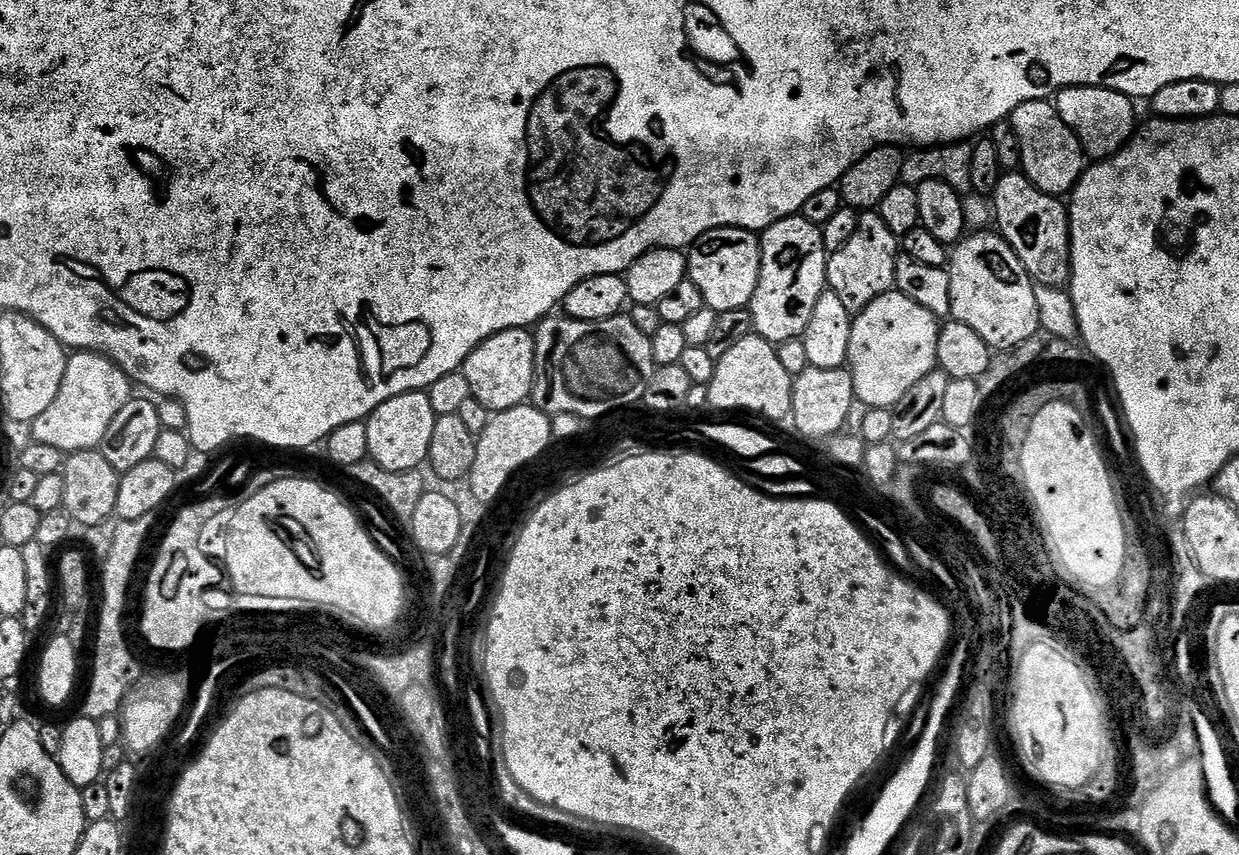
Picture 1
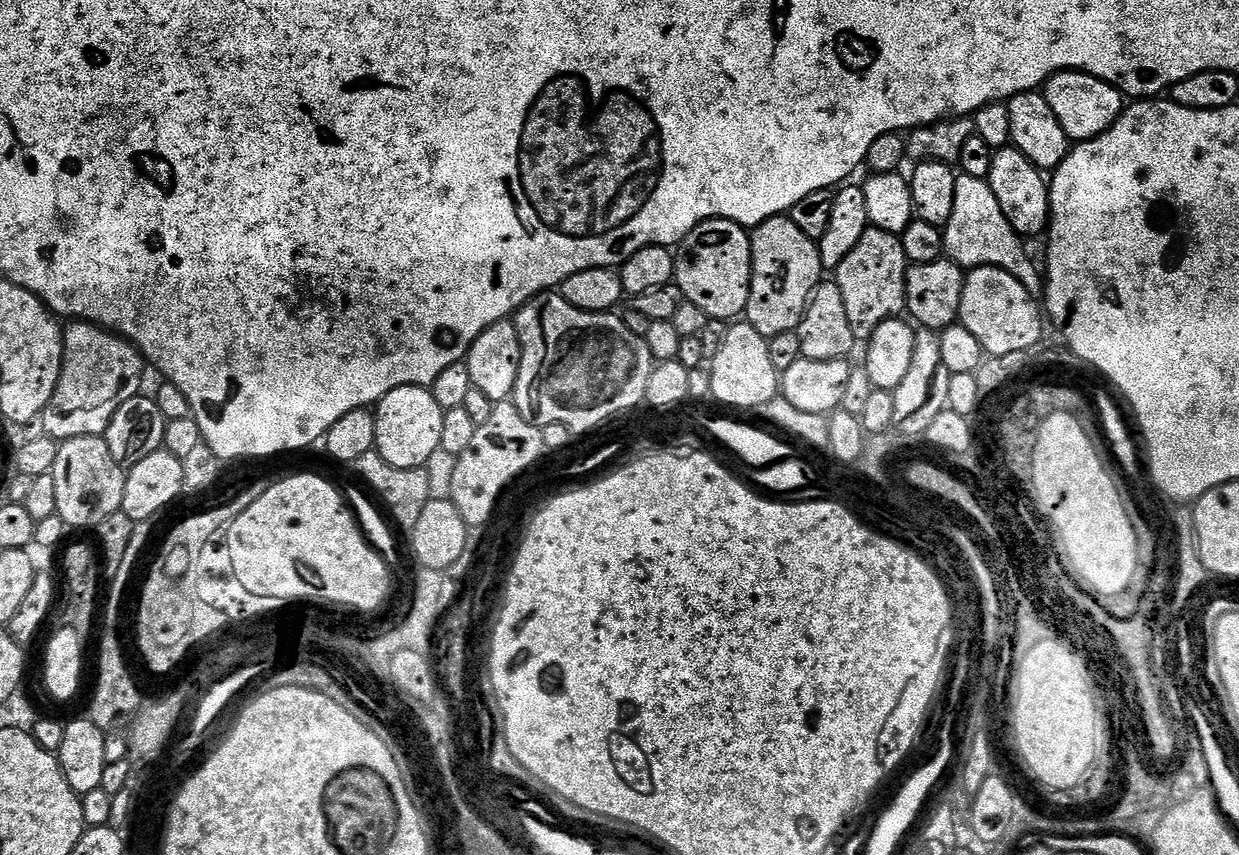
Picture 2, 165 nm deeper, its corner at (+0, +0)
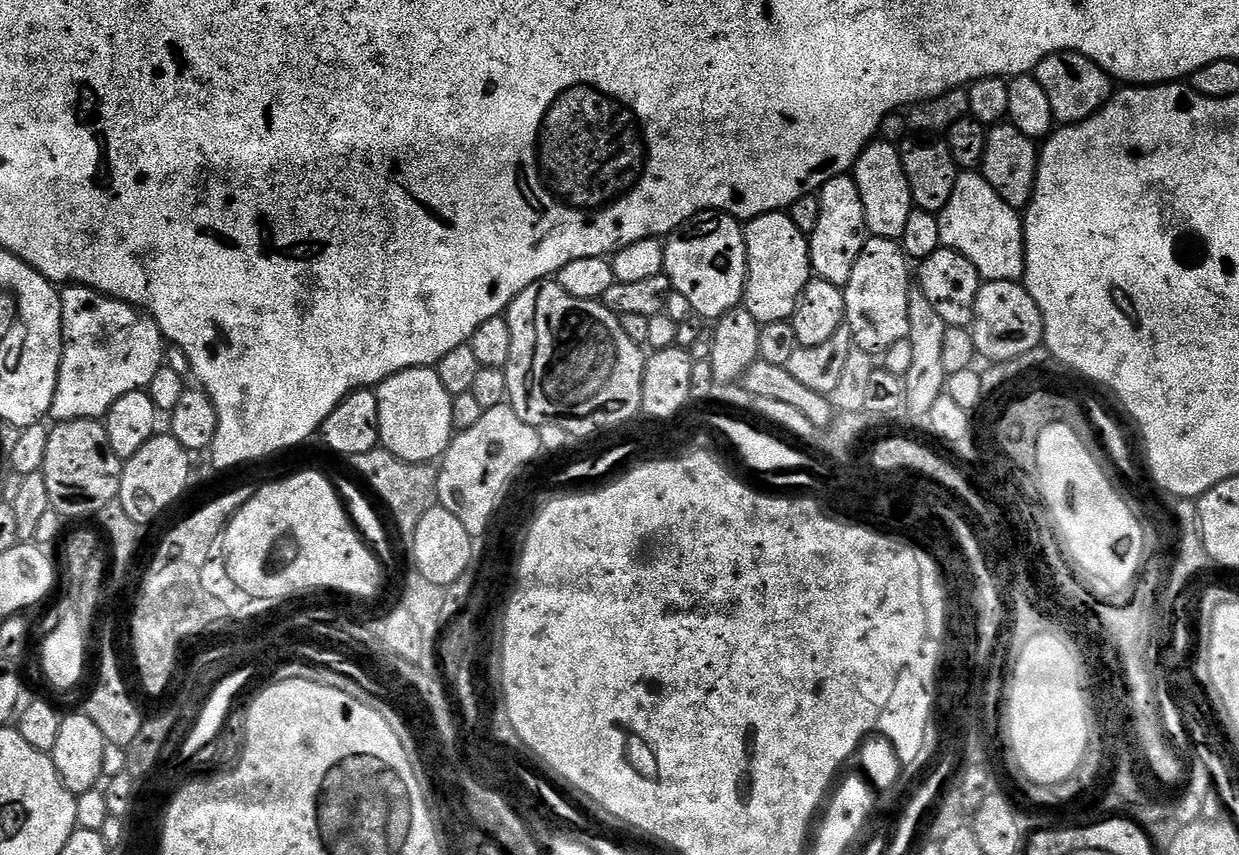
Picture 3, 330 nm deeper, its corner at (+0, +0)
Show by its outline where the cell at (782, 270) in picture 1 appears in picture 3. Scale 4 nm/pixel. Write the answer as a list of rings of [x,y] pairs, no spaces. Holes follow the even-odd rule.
[[[787,211],[767,212],[764,216],[753,216],[744,228],[744,241],[748,251],[748,280],[744,284],[743,307],[748,309],[759,324],[791,320],[794,306],[809,280],[813,279],[812,255],[808,252],[809,237],[788,217]]]

